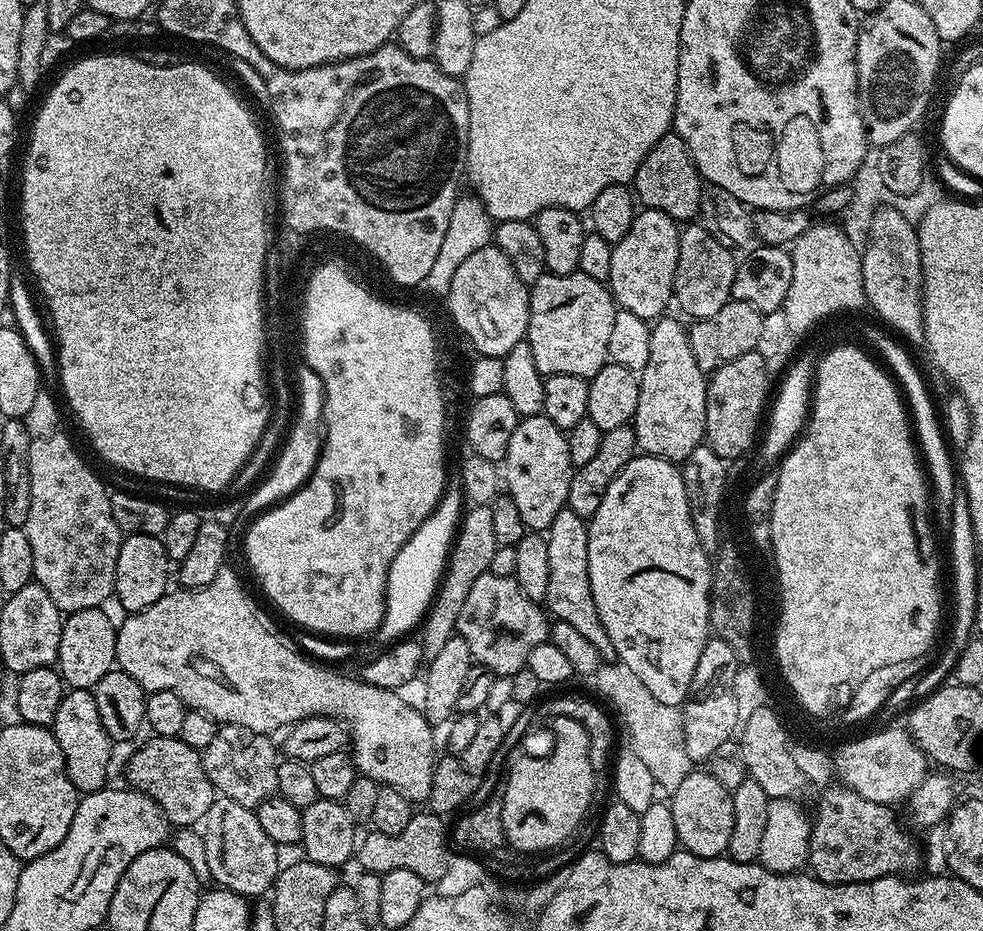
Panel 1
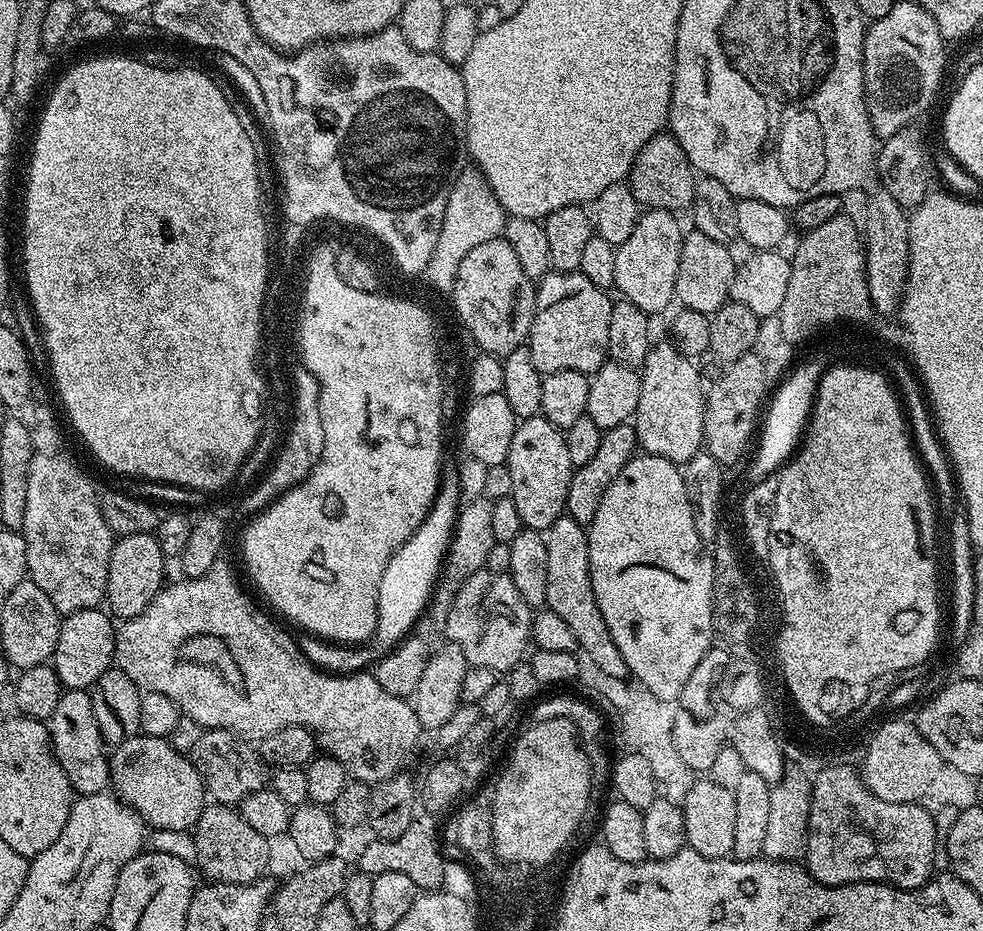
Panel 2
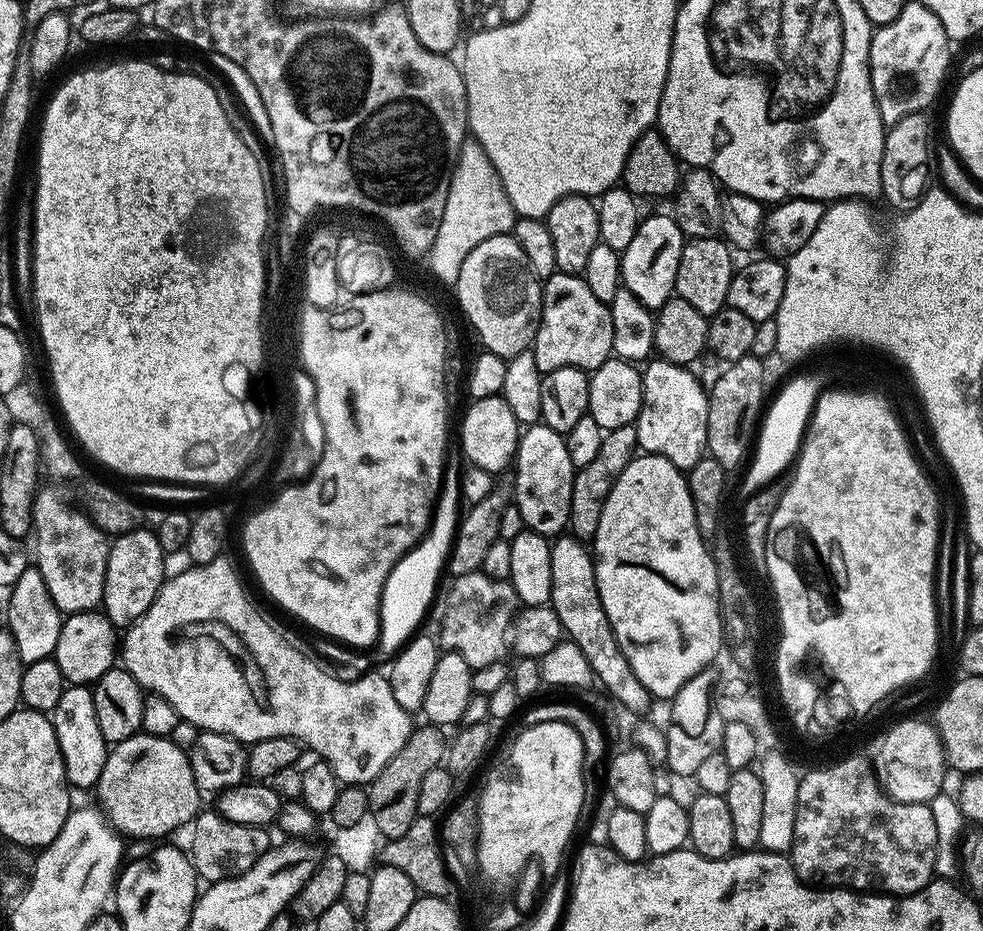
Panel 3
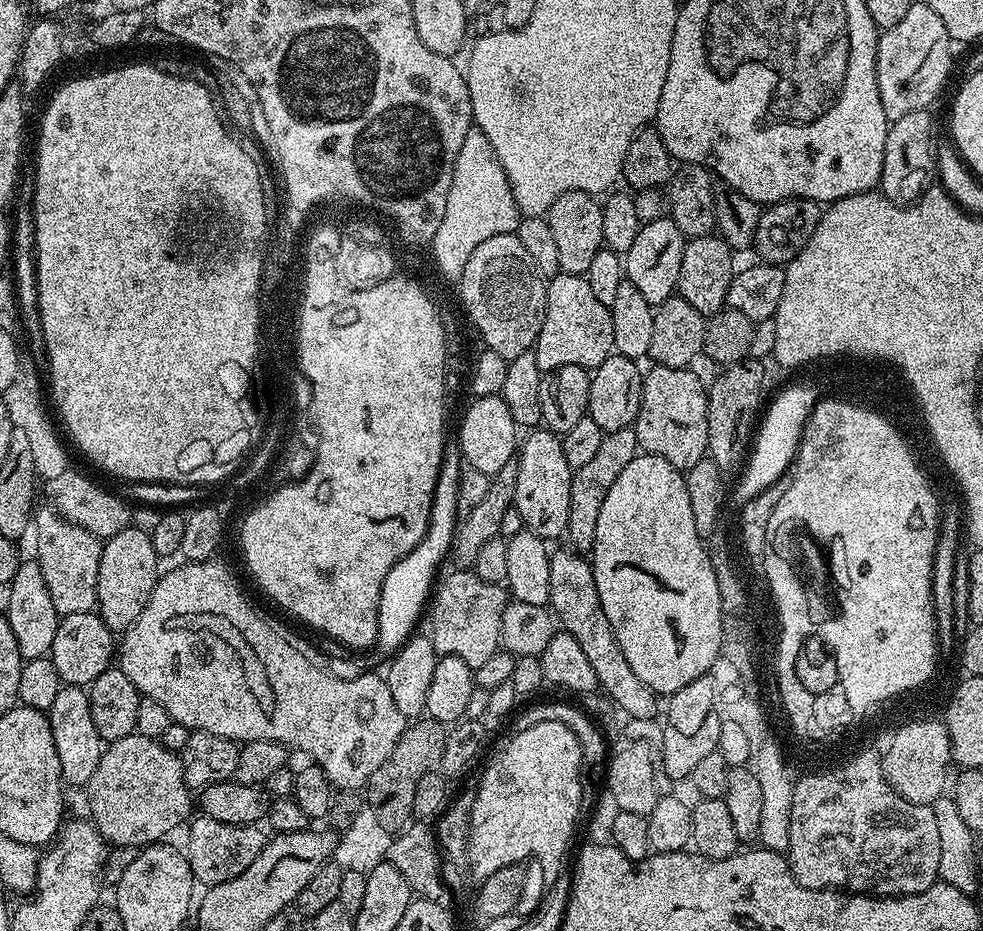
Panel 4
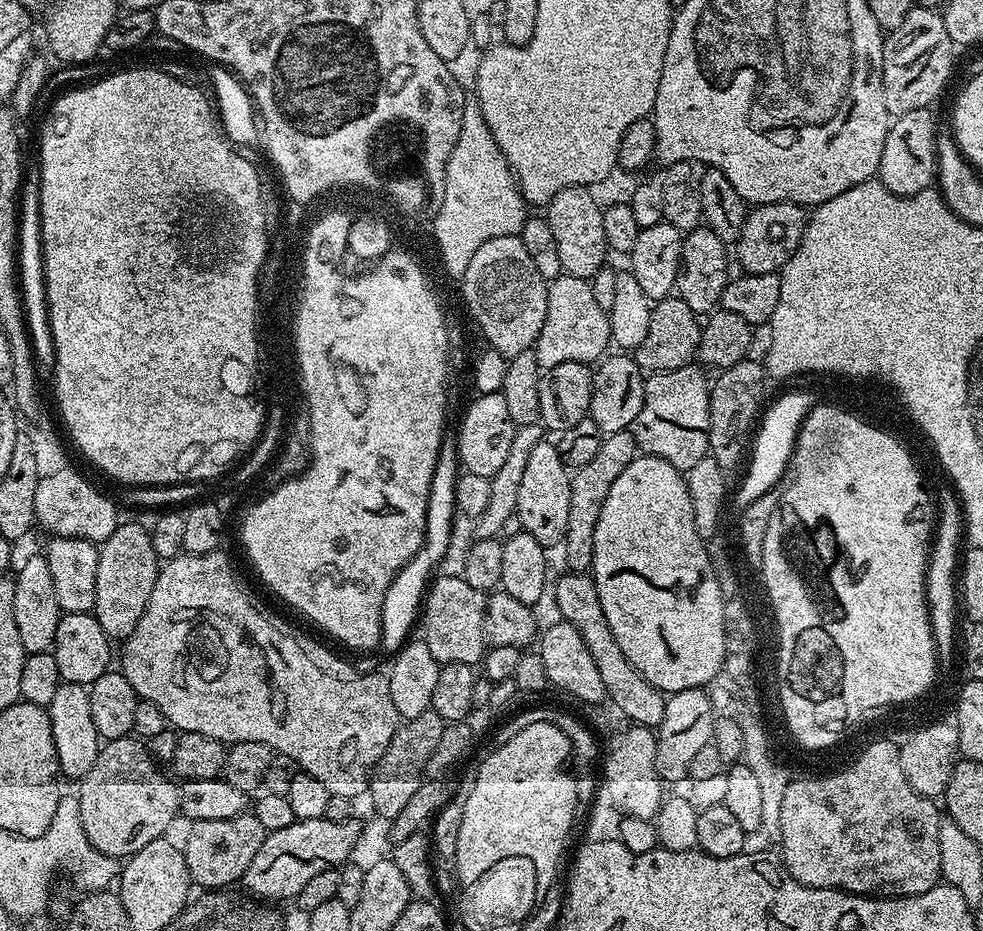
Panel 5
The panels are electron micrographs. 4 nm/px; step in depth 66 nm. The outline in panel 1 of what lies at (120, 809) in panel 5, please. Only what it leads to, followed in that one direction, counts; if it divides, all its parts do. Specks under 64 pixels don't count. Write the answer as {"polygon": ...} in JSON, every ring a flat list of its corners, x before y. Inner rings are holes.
{"polygon":[[153,735,151,739,129,758,127,783,135,791,145,792,157,804,169,825,199,825,218,795,210,778,206,778,201,753,180,740,179,736]]}

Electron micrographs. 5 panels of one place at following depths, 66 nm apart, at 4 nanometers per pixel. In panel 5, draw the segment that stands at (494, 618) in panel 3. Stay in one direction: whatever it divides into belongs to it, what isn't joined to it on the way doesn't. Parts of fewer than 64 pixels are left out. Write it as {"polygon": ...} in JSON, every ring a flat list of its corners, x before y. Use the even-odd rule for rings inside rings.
{"polygon":[[463,575,438,576,431,581,422,600,424,644,430,646,430,654,434,654,434,658,442,666,445,664,479,665,486,655,484,623,488,596,482,590,474,590,474,586,470,586,470,582,466,582]]}

